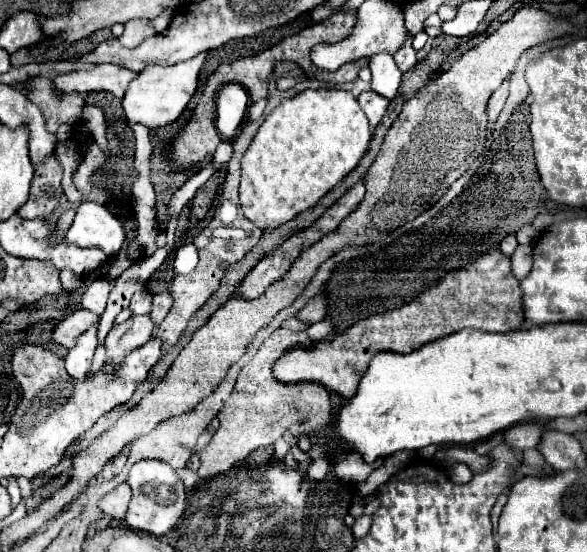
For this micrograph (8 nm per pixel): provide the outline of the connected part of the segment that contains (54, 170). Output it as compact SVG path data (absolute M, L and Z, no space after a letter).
M49 158L47 166L41 166L35 172L29 190L29 200L17 210L17 214L21 218L49 218L61 198L61 168L55 158Z

